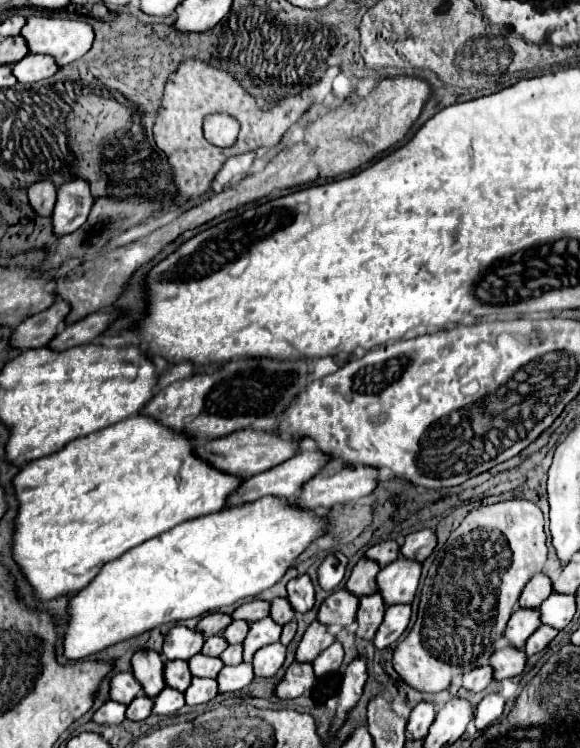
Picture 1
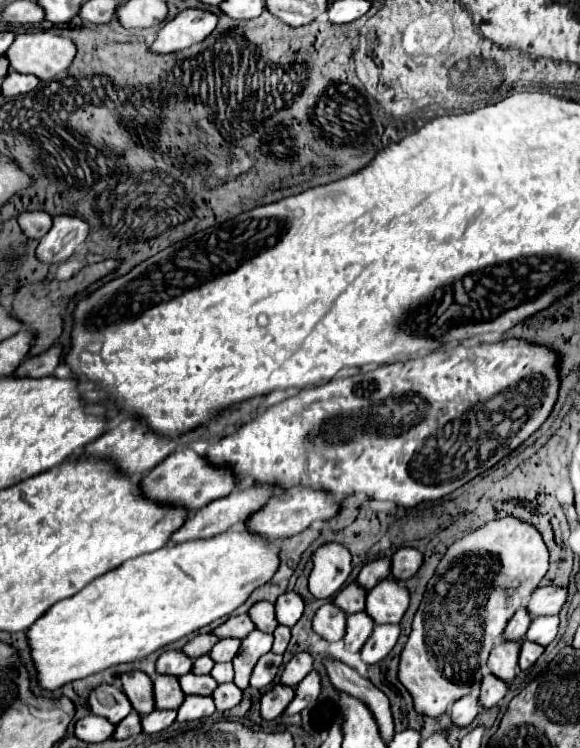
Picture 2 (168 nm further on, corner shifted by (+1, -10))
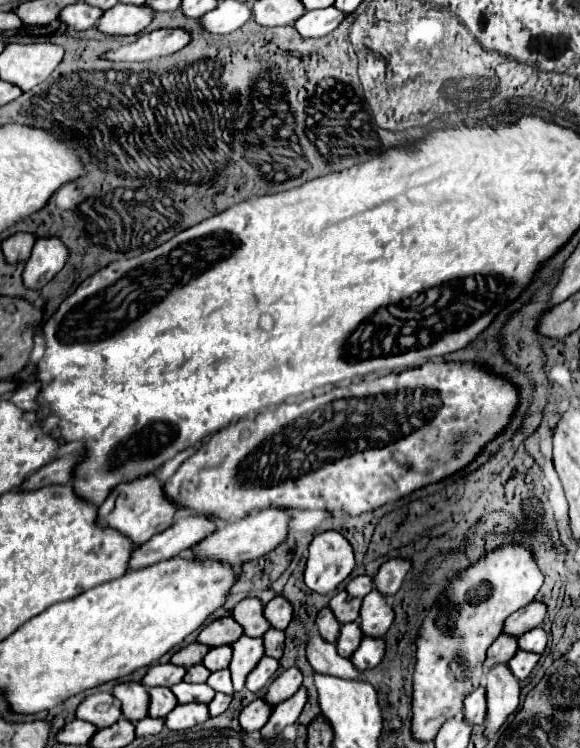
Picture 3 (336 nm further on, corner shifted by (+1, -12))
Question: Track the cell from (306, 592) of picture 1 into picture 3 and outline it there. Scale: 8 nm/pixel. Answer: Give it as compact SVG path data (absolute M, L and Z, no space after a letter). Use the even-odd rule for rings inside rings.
M275 596L271 602L265 604L265 618L273 628L285 630L293 620L293 606L283 596Z

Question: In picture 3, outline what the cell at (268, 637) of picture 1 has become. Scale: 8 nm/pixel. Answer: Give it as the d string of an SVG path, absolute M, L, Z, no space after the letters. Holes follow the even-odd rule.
M241 636L237 642L231 644L233 648L233 660L229 664L231 678L233 678L233 688L235 692L245 690L245 676L257 666L261 656L265 654L263 640L261 638L251 638L251 636Z

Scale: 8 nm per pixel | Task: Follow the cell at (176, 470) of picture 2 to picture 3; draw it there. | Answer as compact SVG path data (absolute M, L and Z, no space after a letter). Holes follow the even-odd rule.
M141 476L133 482L117 484L107 496L107 500L99 506L99 520L103 526L117 528L125 536L129 536L135 544L145 544L145 540L151 540L157 532L163 532L173 524L175 514L181 510L181 504L169 500L163 494L163 482L155 476Z

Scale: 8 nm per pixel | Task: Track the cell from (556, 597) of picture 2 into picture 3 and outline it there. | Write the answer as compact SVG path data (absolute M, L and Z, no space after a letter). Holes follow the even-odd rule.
M533 600L531 604L527 604L527 608L519 608L513 616L509 616L503 630L507 634L521 636L529 628L541 626L543 620L545 620L545 616L547 616L547 604L543 604L539 600Z

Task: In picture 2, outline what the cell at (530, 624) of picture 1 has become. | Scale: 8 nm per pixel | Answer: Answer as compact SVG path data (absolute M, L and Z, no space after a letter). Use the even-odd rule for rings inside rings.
M499 642L493 646L487 668L491 674L501 678L505 684L511 684L517 676L517 650L521 648L521 642Z

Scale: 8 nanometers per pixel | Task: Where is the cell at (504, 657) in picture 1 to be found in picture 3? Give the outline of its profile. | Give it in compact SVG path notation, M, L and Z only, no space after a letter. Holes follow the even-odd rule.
M477 688L465 698L465 720L469 724L485 722L485 688Z

